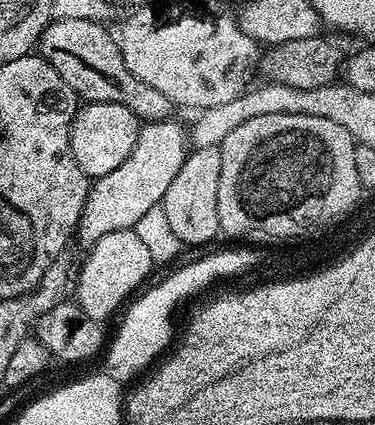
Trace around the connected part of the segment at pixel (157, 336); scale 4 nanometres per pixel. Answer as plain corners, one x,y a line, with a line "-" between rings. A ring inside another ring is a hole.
221,248
218,252
186,263
146,292
141,291
123,311
124,318
114,338
111,337
107,343
102,364
112,364
112,368
118,368
116,374
129,387
136,375
144,371
164,350
166,352
169,349
174,312
180,302
200,293
218,280
245,277
254,268
256,261
262,260
262,254
254,248
238,251

